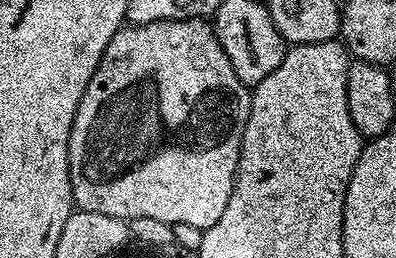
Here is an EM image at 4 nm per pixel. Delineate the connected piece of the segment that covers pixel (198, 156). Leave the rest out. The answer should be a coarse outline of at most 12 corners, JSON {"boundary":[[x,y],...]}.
{"boundary":[[211,22],[121,27],[73,204],[214,225],[252,91]]}

